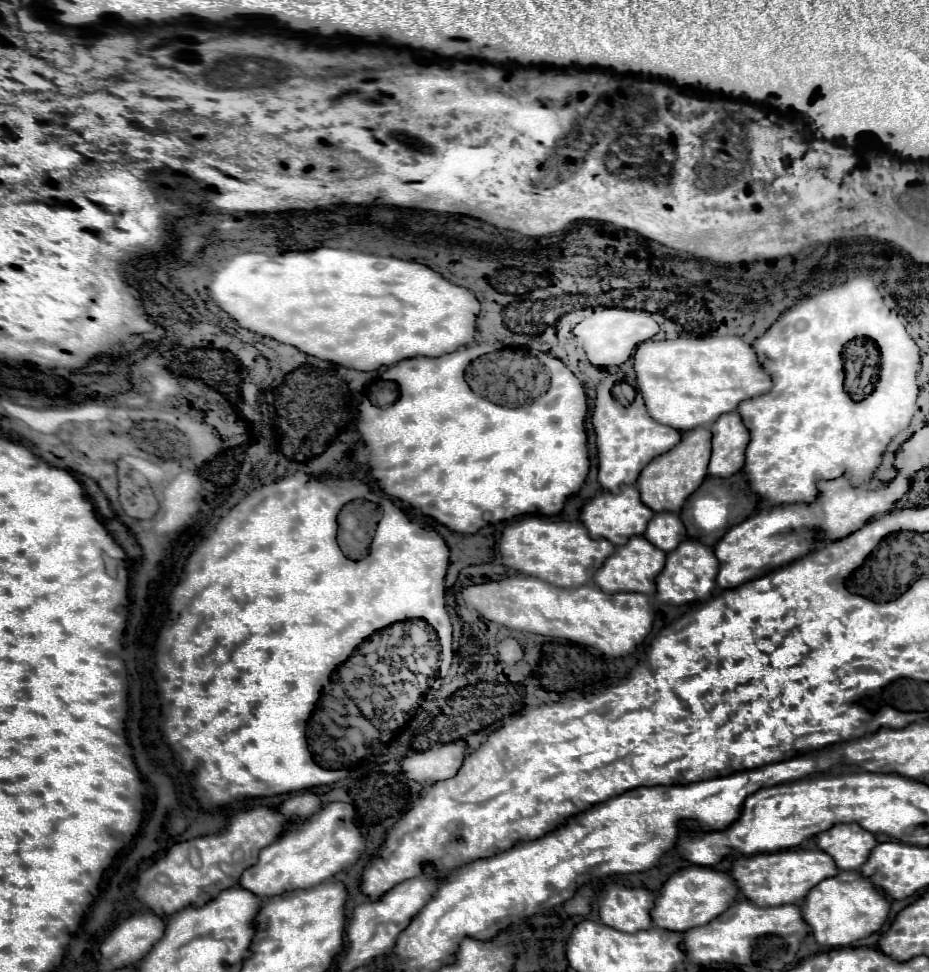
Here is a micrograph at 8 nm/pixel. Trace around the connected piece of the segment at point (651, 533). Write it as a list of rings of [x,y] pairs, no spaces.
[[[656,513],[646,527],[644,537],[662,551],[672,551],[682,539],[686,539],[686,529],[676,513]]]

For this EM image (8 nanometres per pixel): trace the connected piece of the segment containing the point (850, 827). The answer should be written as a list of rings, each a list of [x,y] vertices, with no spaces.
[[[840,823],[818,835],[818,849],[828,853],[840,871],[858,871],[874,847],[874,835],[856,823]]]

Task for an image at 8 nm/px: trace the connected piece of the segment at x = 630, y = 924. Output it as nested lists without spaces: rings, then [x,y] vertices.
[[[608,885],[600,901],[600,919],[604,925],[612,929],[636,933],[652,927],[650,923],[652,905],[654,897],[648,889]]]

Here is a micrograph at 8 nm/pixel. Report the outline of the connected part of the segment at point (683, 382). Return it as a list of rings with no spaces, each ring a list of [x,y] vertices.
[[[684,334],[672,341],[646,341],[634,355],[636,383],[650,417],[678,431],[712,425],[718,415],[772,389],[772,379],[758,367],[754,349],[740,337],[694,337]]]

